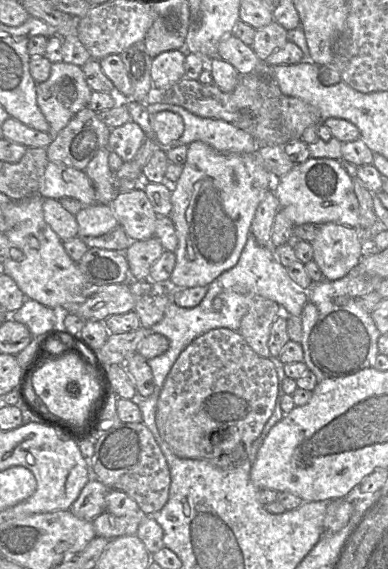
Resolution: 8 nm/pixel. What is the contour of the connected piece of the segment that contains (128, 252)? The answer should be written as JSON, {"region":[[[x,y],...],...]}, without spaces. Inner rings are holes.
{"region":[[[156,236],[147,240],[131,241],[124,251],[129,264],[130,279],[137,281],[148,280],[152,265],[163,252],[164,248]]]}

